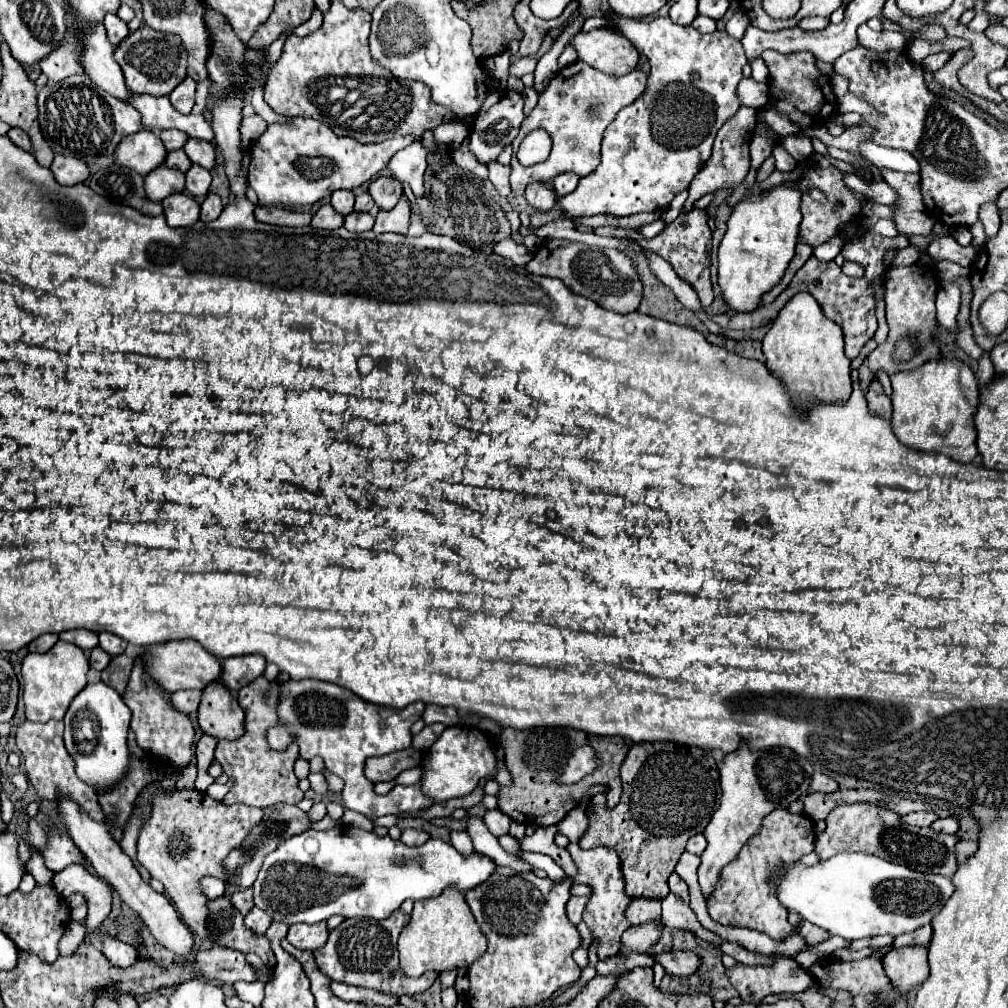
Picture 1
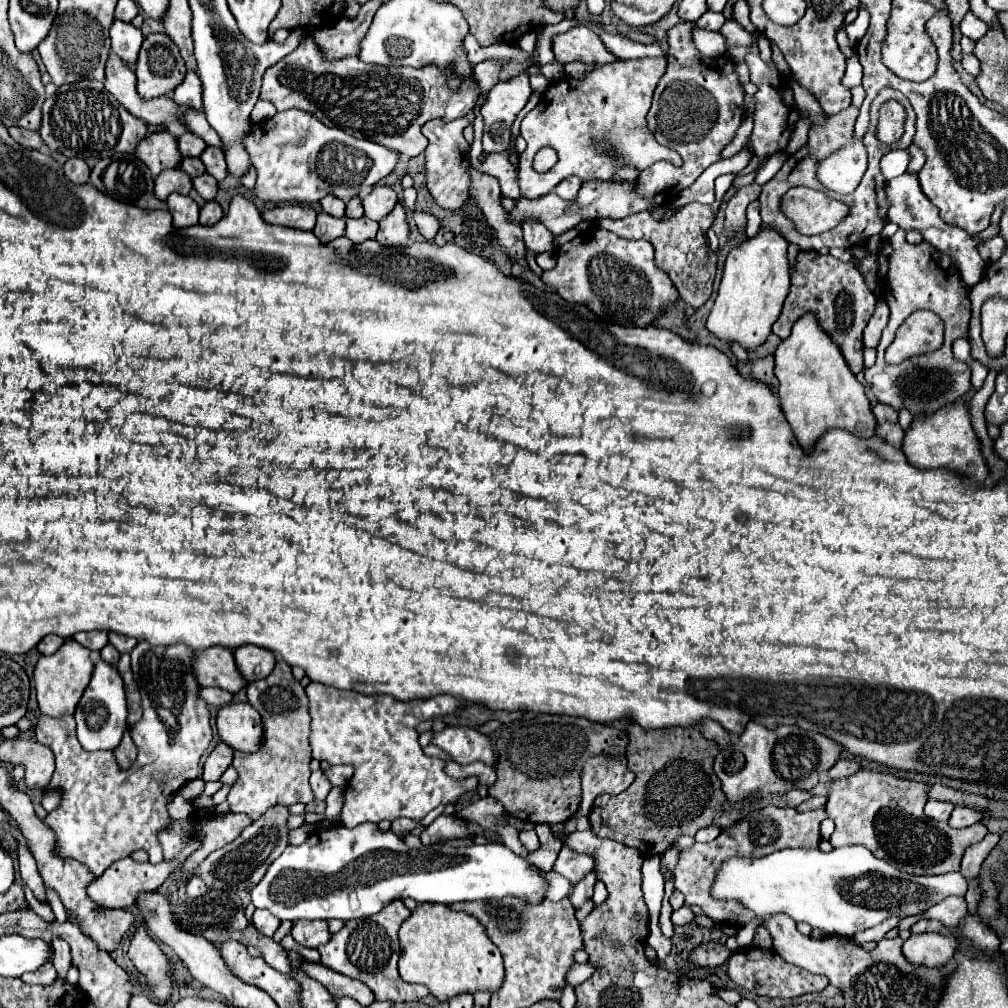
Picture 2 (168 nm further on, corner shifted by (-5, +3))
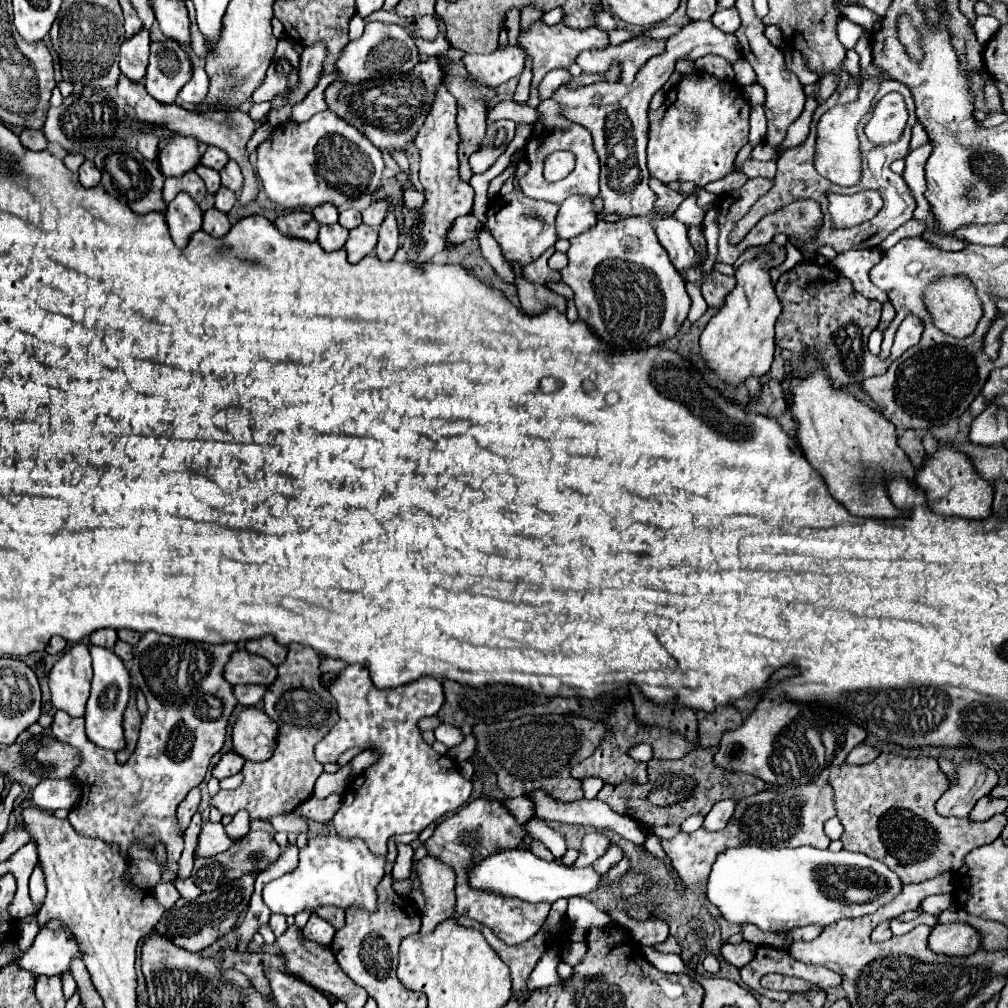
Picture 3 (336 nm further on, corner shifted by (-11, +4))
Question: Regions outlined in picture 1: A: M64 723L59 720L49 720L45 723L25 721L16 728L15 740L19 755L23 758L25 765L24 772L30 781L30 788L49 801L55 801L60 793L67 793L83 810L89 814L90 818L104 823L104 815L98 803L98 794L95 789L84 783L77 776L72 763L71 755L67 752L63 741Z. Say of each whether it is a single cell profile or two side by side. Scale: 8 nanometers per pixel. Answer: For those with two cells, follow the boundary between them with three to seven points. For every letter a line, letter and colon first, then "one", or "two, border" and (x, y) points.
A: one

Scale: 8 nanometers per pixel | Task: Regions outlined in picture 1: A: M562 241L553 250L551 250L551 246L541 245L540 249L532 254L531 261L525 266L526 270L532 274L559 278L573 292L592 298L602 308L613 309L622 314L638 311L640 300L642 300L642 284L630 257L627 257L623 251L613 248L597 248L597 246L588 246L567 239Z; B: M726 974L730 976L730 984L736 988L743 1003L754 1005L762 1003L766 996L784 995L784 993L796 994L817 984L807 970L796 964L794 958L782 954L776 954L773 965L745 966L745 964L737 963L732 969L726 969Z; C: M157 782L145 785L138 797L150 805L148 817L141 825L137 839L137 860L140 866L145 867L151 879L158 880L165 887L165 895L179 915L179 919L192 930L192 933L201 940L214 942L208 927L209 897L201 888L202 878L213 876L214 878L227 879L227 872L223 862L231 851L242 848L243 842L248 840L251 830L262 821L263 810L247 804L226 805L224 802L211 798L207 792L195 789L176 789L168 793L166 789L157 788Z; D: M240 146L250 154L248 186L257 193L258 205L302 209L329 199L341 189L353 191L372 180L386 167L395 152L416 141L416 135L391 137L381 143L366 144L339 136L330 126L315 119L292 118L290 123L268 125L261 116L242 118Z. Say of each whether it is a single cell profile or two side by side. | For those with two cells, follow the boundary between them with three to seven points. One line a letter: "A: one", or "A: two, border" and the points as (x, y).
A: one
B: one
C: one
D: two, border (268, 125), (256, 139), (247, 152)

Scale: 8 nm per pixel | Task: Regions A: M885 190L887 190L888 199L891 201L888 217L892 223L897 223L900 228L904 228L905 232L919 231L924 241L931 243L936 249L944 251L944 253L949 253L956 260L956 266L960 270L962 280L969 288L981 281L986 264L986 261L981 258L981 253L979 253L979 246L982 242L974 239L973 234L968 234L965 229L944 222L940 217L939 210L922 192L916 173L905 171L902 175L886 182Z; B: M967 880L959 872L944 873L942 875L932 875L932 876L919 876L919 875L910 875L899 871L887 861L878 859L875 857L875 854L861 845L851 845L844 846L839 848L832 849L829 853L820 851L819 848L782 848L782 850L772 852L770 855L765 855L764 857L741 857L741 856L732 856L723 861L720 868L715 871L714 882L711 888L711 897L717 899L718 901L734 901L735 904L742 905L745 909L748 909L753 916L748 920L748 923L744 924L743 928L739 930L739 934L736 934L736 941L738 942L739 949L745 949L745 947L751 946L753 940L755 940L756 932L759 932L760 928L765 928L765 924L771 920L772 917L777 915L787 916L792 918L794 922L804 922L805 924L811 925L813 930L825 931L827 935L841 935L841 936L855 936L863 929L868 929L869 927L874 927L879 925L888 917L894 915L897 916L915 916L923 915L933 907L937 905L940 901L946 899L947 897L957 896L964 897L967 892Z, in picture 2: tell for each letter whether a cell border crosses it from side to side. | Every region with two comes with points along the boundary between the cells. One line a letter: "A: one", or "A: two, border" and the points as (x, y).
A: one
B: one

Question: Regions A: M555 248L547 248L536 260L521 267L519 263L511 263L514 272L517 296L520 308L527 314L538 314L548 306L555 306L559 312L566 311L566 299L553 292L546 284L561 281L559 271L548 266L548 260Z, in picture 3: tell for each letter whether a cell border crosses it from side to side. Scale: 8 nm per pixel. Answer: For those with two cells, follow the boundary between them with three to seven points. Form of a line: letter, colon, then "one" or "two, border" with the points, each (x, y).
A: two, border (523, 267), (522, 274), (524, 276), (545, 286)

